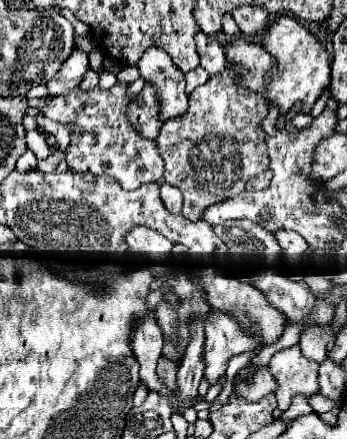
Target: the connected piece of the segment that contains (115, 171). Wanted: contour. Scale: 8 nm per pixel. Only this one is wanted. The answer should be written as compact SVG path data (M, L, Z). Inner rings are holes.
M115 85L111 89L93 87L89 91L77 87L57 97L45 97L45 105L39 107L39 111L53 121L73 127L71 143L65 149L65 161L71 171L115 177L123 189L137 189L145 183L153 183L163 177L163 161L161 155L157 155L157 143L141 139L137 129L129 125L129 117L125 117L129 101L131 97L127 95L127 85ZM101 115L107 115L111 125L111 131L105 131L103 139L99 139L99 135L95 133L95 123L99 123Z

